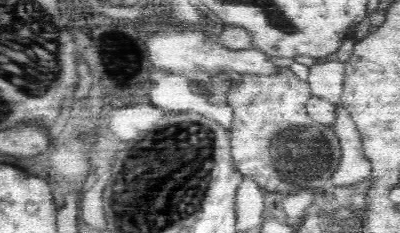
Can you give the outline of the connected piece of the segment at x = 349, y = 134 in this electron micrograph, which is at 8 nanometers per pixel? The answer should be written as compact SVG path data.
M342 103L336 106L336 112L334 112L336 116L332 126L341 144L341 158L336 172L330 178L332 178L334 186L348 187L368 180L370 175L372 175L372 170L370 169L368 160L365 159L365 155L361 152L360 133L351 119L350 113L342 106Z

